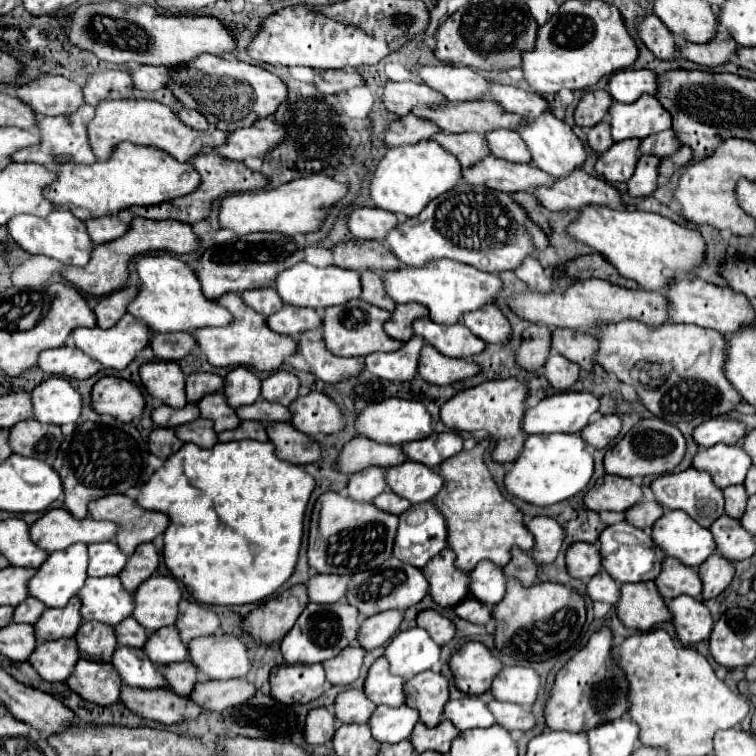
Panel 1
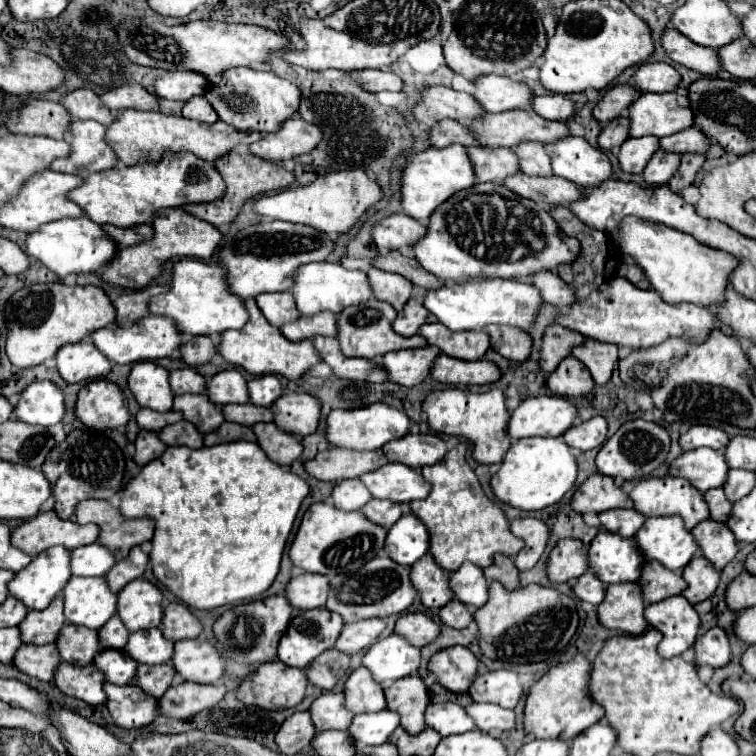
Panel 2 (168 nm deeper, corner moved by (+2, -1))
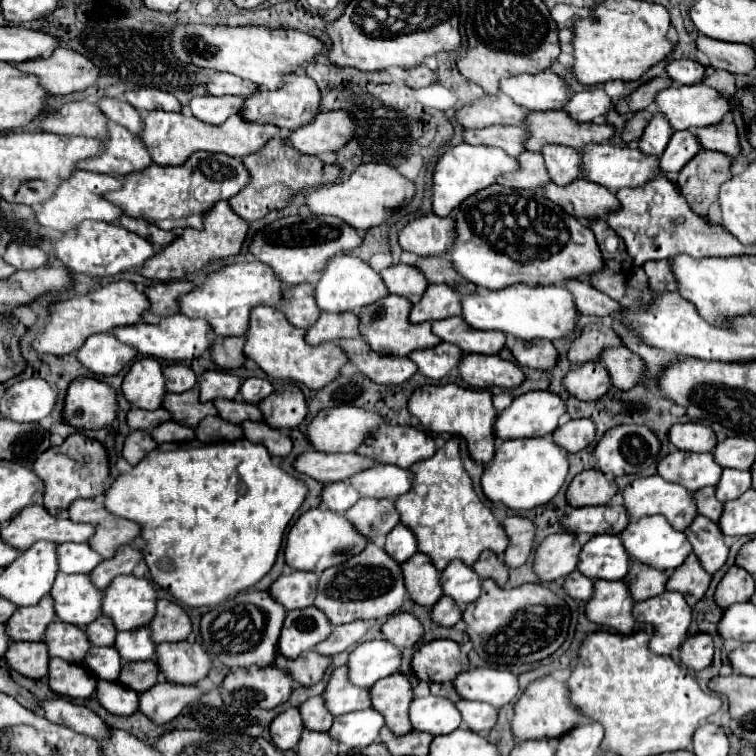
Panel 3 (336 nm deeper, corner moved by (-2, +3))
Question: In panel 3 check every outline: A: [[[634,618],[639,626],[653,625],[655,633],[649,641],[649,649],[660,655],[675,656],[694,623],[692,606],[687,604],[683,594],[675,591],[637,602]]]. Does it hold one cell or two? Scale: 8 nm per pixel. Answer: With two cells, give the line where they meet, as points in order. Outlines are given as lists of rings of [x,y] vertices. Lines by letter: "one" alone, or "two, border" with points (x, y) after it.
A: one

